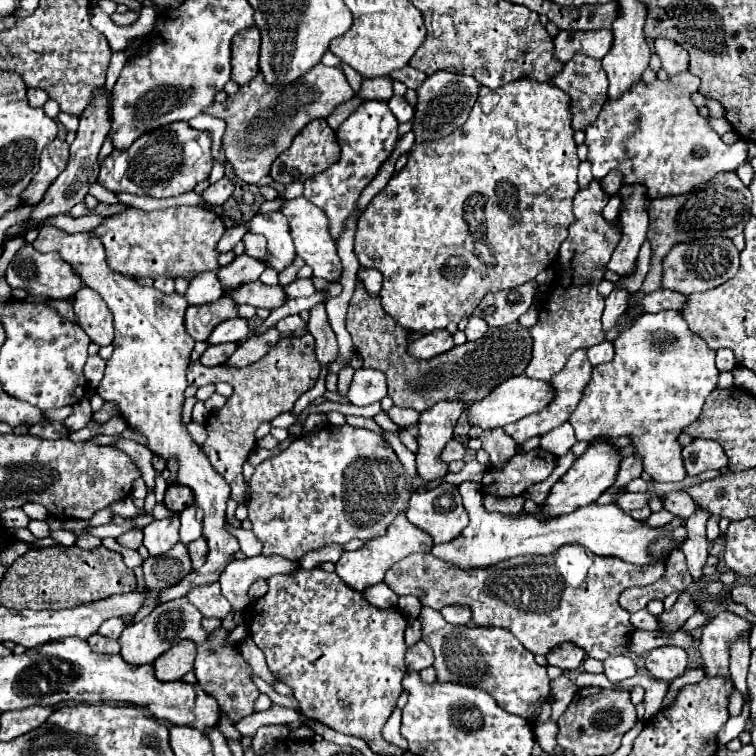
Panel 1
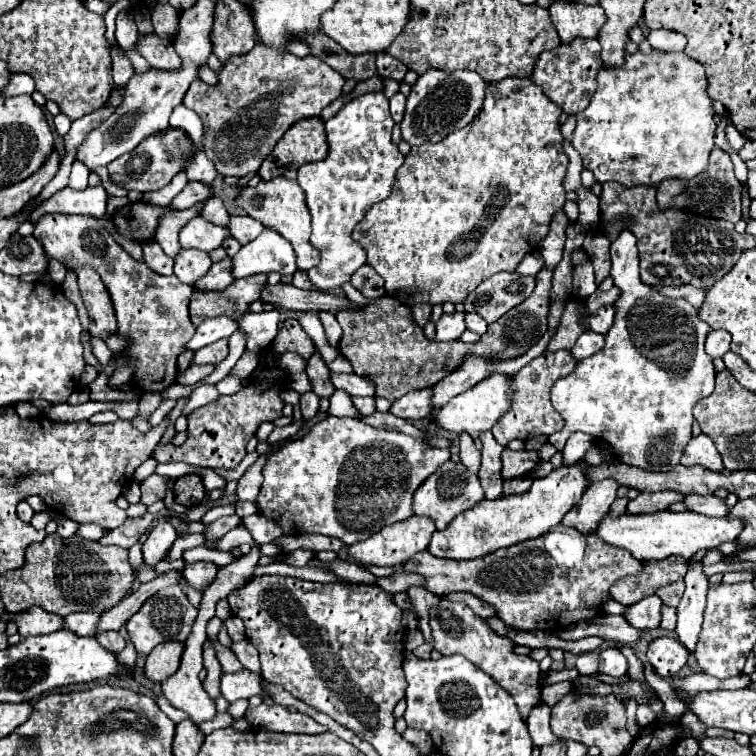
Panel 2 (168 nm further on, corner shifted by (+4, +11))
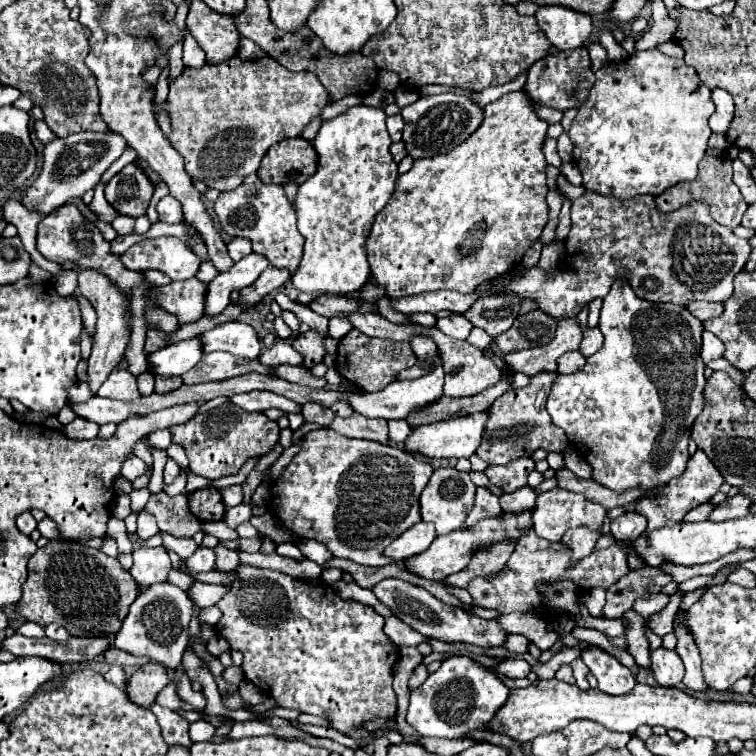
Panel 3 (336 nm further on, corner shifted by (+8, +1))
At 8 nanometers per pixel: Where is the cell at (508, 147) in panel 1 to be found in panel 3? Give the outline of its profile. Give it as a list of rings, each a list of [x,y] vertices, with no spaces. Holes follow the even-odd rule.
[[[520,90],[520,92],[508,92],[502,98],[490,102],[484,106],[484,120],[480,124],[480,128],[460,146],[456,146],[454,150],[434,156],[434,158],[424,158],[424,160],[414,160],[412,168],[406,174],[400,174],[396,178],[396,188],[394,194],[390,198],[390,202],[384,206],[384,210],[380,210],[370,226],[368,238],[364,242],[366,254],[368,254],[368,264],[370,264],[370,272],[372,278],[386,288],[386,296],[388,298],[402,298],[402,296],[416,296],[422,292],[434,292],[434,290],[456,290],[460,294],[470,294],[474,292],[484,280],[490,280],[498,274],[508,272],[514,266],[522,264],[522,256],[524,252],[532,246],[532,242],[536,238],[540,238],[546,222],[548,222],[548,202],[546,202],[546,194],[548,194],[548,186],[546,186],[546,158],[542,152],[544,140],[546,140],[546,132],[548,132],[548,122],[542,120],[536,114],[536,106],[534,102]]]

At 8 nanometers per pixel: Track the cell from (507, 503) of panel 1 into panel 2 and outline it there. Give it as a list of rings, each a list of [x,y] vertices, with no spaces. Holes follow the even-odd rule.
[[[444,462],[418,490],[414,496],[414,512],[418,516],[428,516],[436,522],[438,530],[444,530],[458,514],[470,510],[480,500],[484,500],[484,490],[476,474],[468,472],[462,462]]]

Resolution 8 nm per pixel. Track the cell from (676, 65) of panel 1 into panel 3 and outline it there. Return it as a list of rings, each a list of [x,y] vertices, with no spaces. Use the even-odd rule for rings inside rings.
[[[664,42],[664,44],[660,44],[660,46],[656,46],[662,54],[668,54],[668,56],[674,56],[674,58],[682,58],[684,56],[684,50],[682,50],[682,46],[678,44],[678,42]]]

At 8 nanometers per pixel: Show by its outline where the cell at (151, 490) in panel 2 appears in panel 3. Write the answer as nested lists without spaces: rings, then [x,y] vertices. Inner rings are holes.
[[[162,490],[150,496],[144,510],[158,520],[158,528],[162,532],[168,532],[172,536],[194,536],[196,532],[200,532],[200,520],[196,522],[196,518],[188,510],[188,498],[184,494],[168,496]]]

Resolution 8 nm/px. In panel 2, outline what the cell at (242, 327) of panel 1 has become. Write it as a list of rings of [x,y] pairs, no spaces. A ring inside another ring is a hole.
[[[226,316],[208,318],[196,328],[196,334],[190,338],[190,342],[184,348],[196,352],[220,338],[230,338],[234,334],[234,330],[236,330],[236,322],[232,318],[226,318]]]

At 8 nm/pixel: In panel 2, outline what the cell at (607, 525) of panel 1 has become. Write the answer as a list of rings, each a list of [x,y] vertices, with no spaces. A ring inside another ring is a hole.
[[[654,512],[654,514],[640,514],[630,516],[624,514],[620,518],[606,516],[604,524],[596,530],[596,536],[606,540],[612,546],[628,550],[638,560],[664,560],[668,556],[682,556],[690,560],[696,556],[698,550],[712,550],[724,542],[734,542],[736,536],[742,532],[744,522],[732,518],[708,518],[696,512]]]

